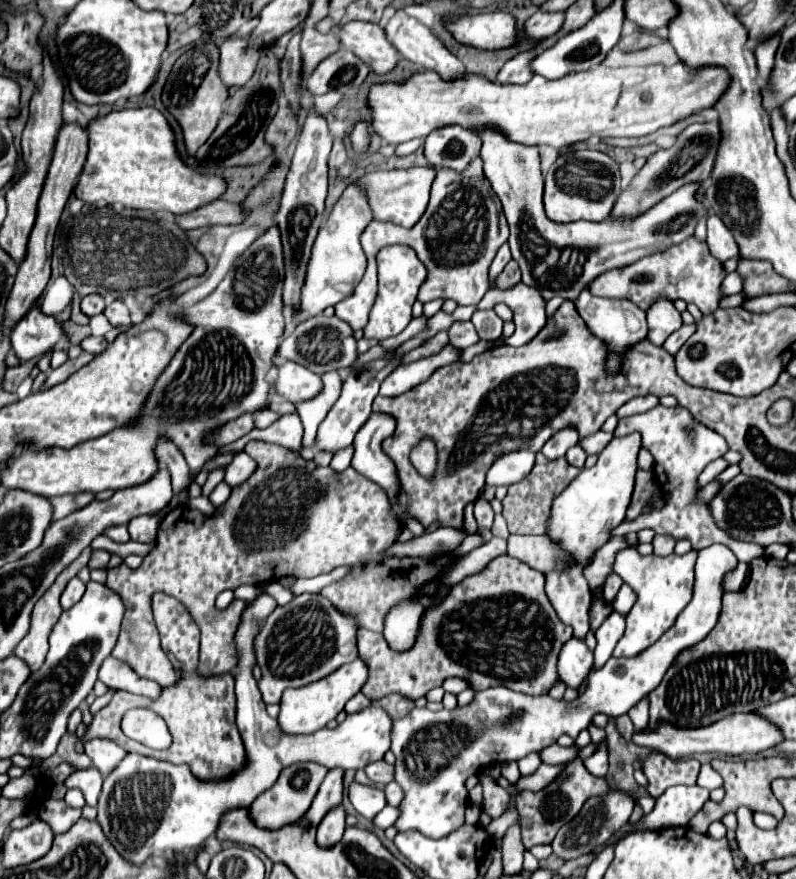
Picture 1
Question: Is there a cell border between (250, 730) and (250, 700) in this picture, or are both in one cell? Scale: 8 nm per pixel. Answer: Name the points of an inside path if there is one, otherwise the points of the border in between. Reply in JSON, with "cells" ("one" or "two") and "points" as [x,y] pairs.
{"cells":"one","points":[[249,715]]}

